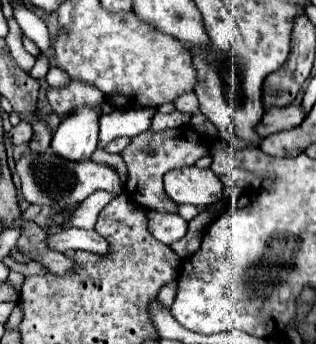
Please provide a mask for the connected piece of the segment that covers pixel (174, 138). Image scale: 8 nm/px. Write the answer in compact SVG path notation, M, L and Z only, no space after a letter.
M184 125L184 127L176 127L176 129L168 129L162 133L140 133L132 139L132 143L120 153L122 159L128 165L128 181L126 187L130 187L130 199L146 209L146 211L156 211L156 213L176 213L178 211L178 203L172 203L172 199L168 199L168 195L162 189L162 177L164 173L168 173L170 169L182 167L182 165L194 165L200 157L204 157L208 153L208 143L200 137L200 151L198 151L198 133L192 131L192 127Z

